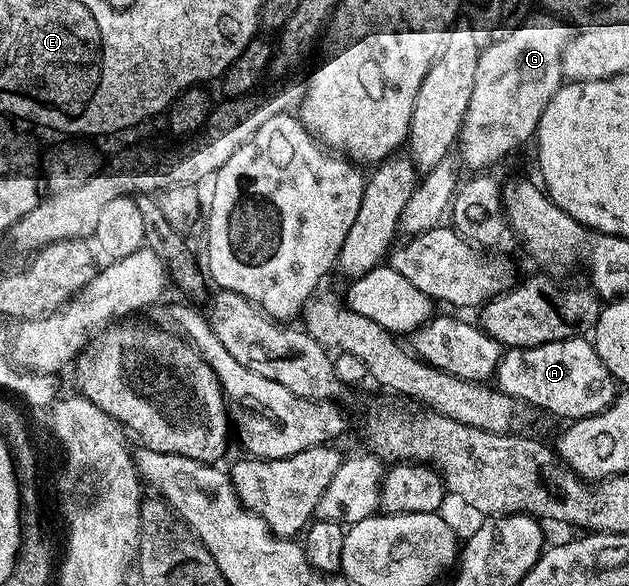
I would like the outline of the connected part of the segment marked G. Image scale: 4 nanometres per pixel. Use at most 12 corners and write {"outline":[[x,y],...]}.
{"outline":[[567,25],[483,47],[460,135],[478,174],[535,139],[564,83]]}

